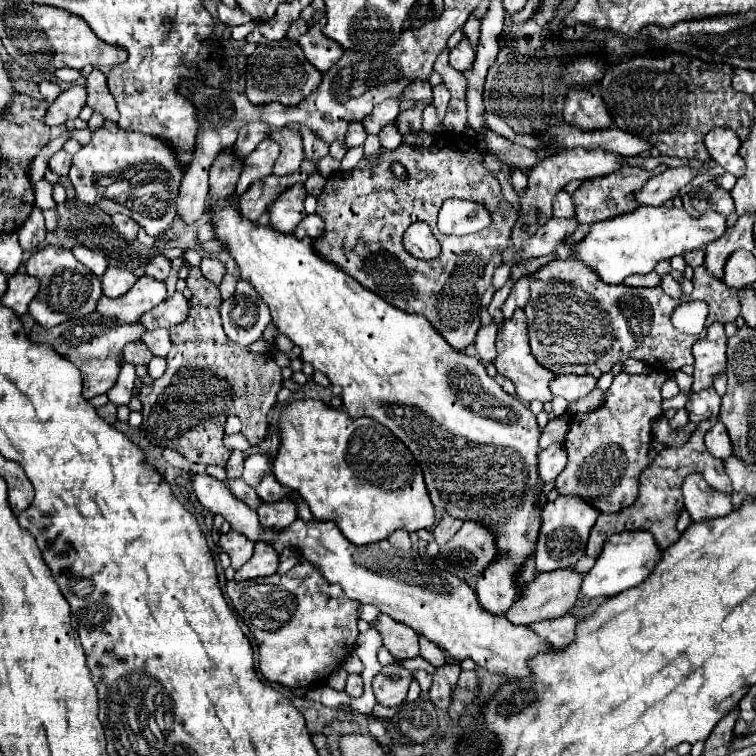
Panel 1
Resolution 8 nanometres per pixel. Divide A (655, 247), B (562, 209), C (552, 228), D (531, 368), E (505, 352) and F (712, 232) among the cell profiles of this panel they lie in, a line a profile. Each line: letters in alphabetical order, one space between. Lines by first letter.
A F
B
C
D E

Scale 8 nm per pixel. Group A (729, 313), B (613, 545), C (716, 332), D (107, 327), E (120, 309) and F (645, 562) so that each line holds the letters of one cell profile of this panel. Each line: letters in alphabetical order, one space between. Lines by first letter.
A
B F
C
D
E

